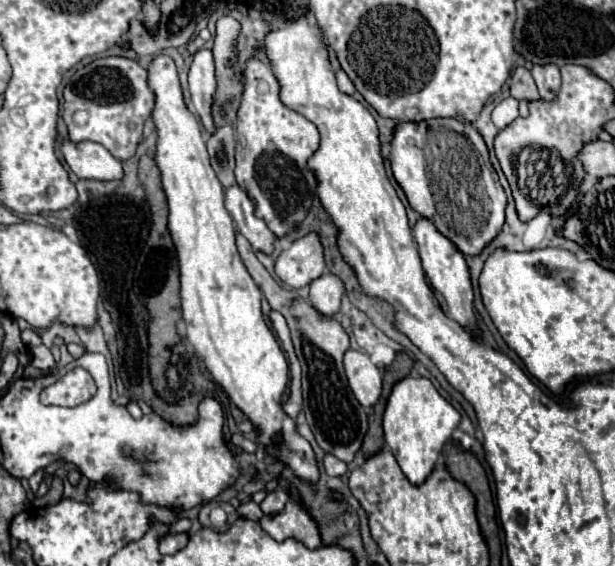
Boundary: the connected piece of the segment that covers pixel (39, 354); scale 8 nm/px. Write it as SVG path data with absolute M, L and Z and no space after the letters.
M38 345L38 347L32 349L32 361L30 361L30 363L32 363L36 369L46 371L46 369L52 369L52 367L54 367L54 357L52 357L52 353L50 353L48 347Z

